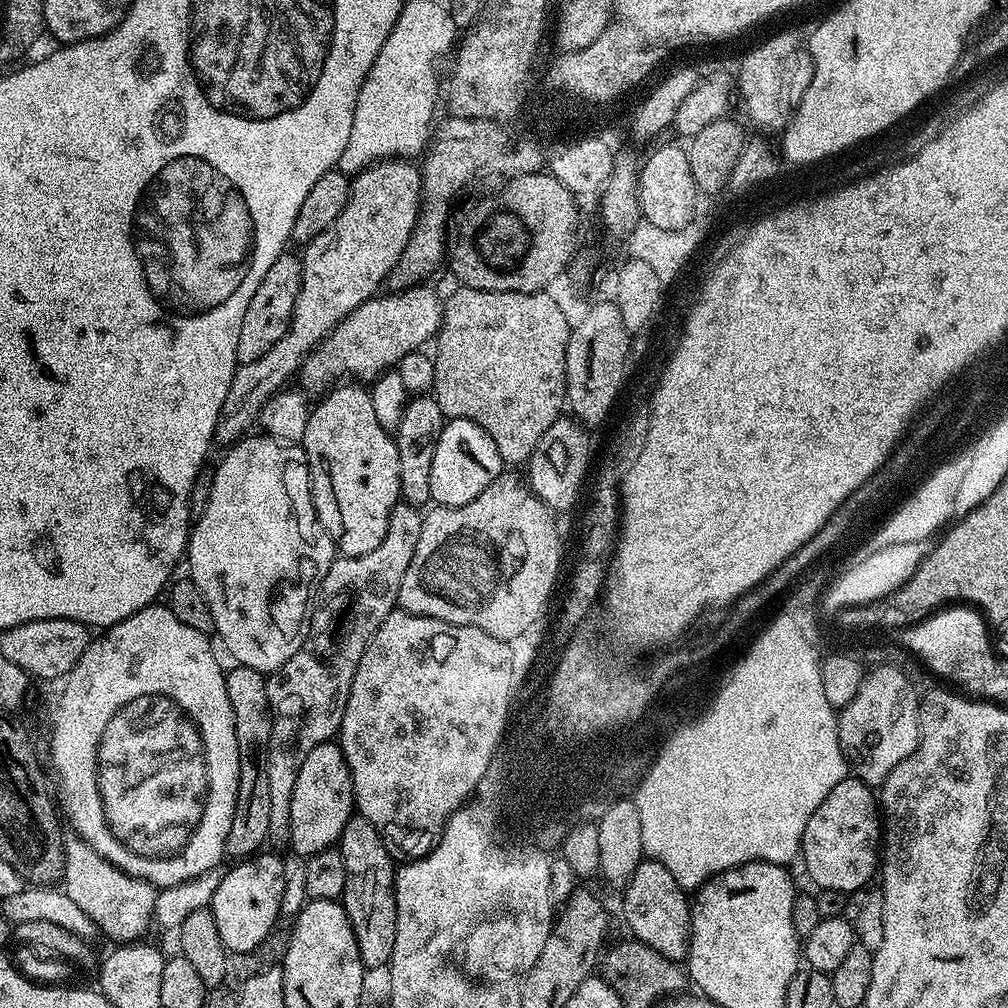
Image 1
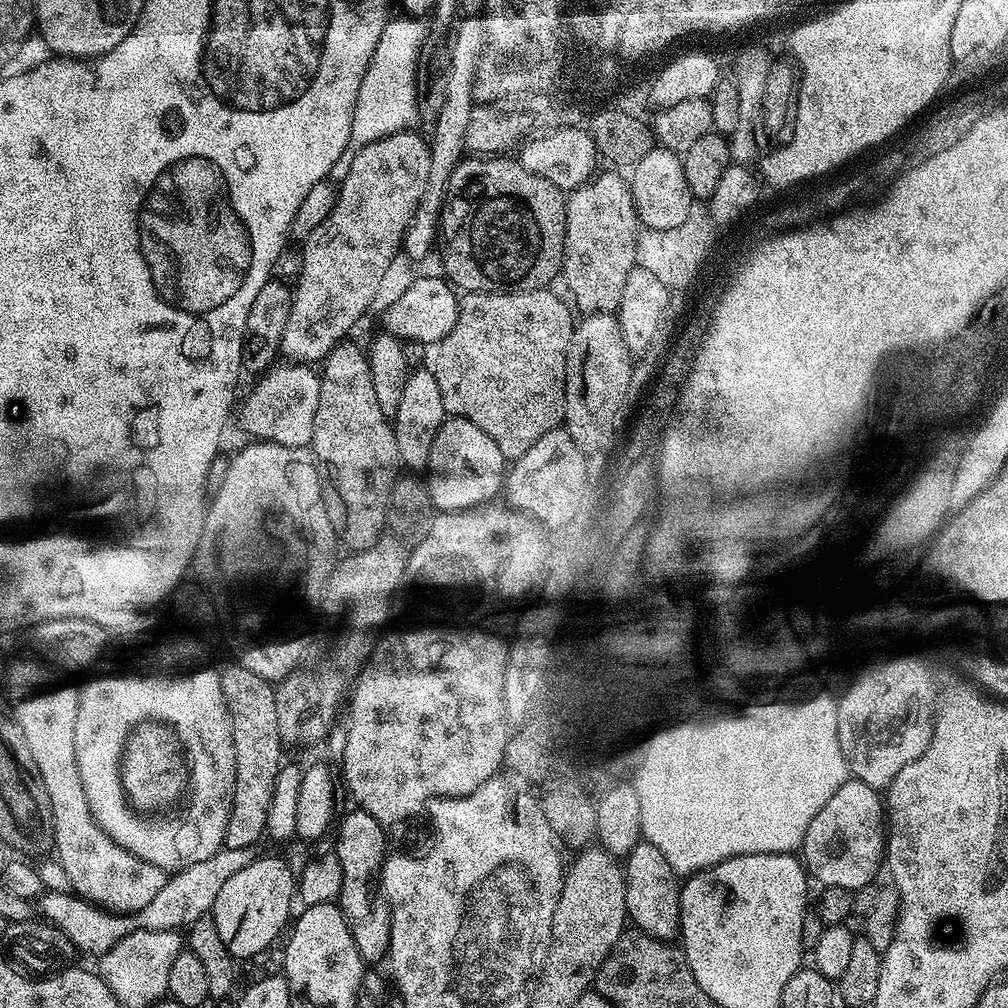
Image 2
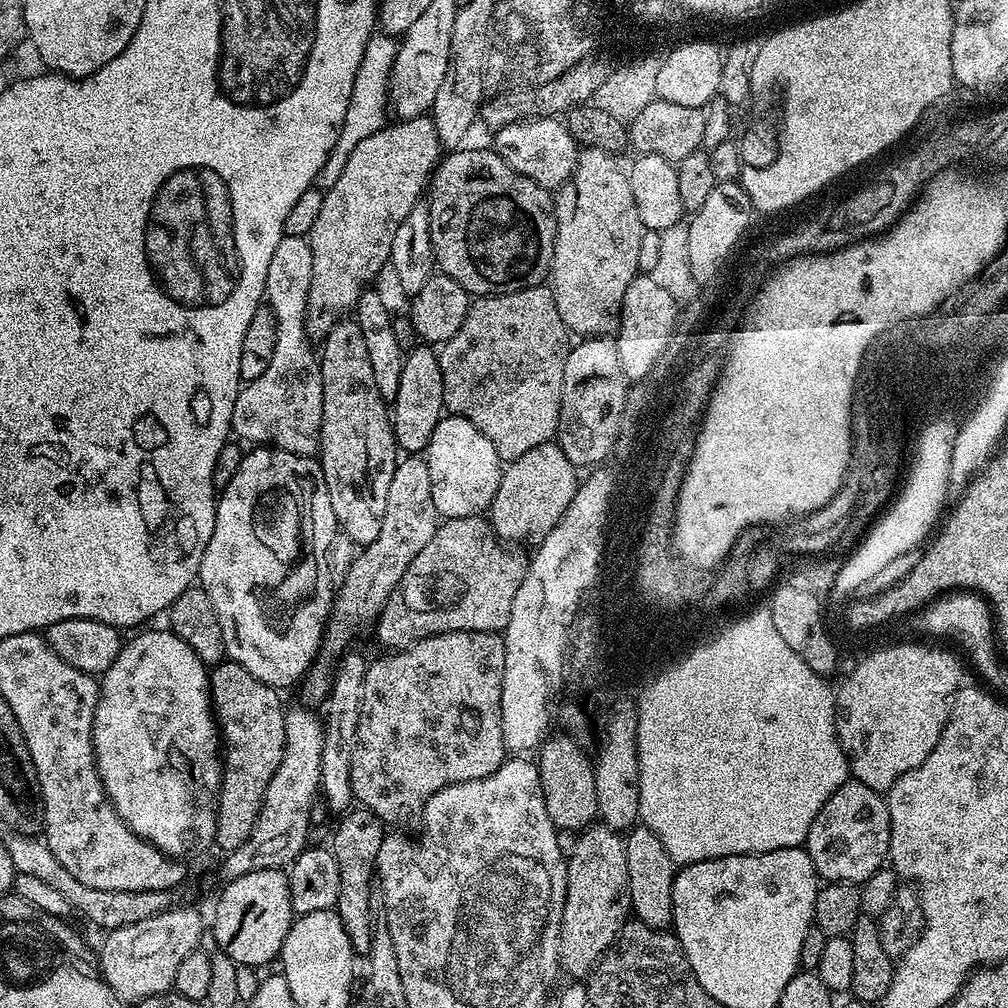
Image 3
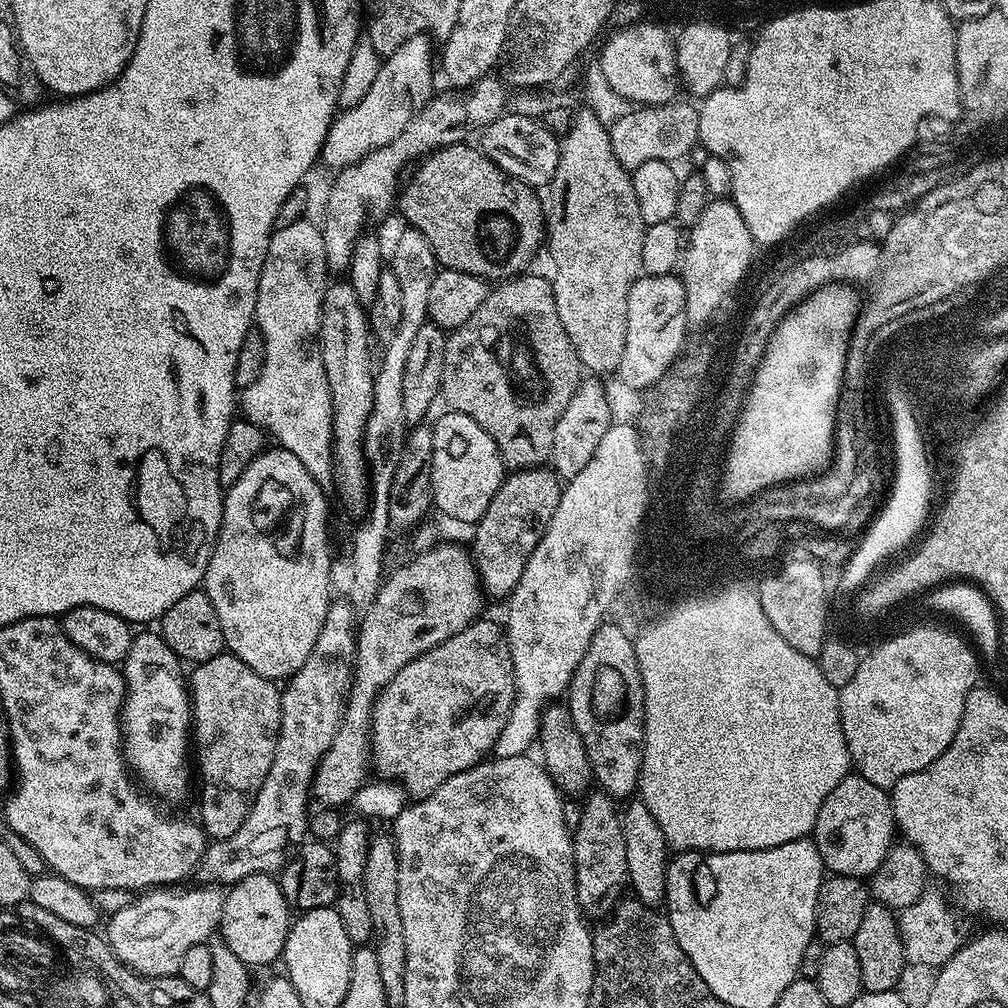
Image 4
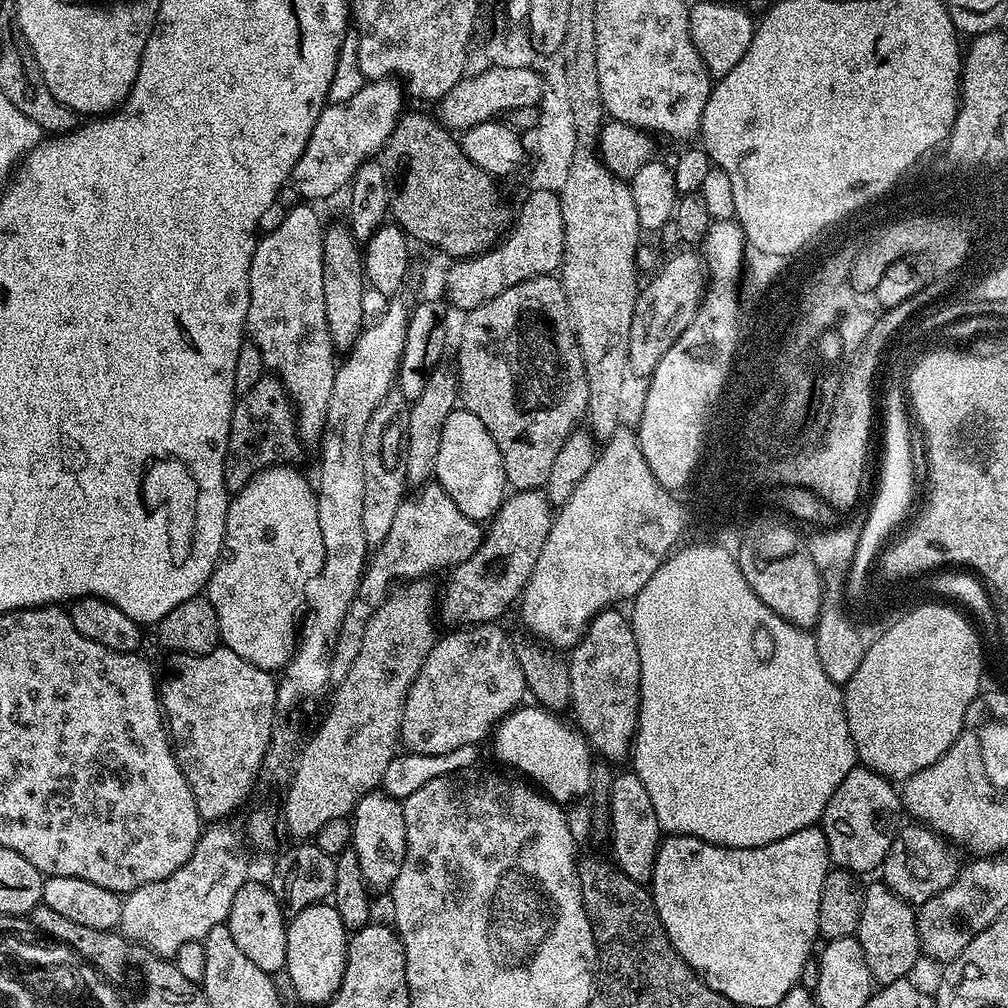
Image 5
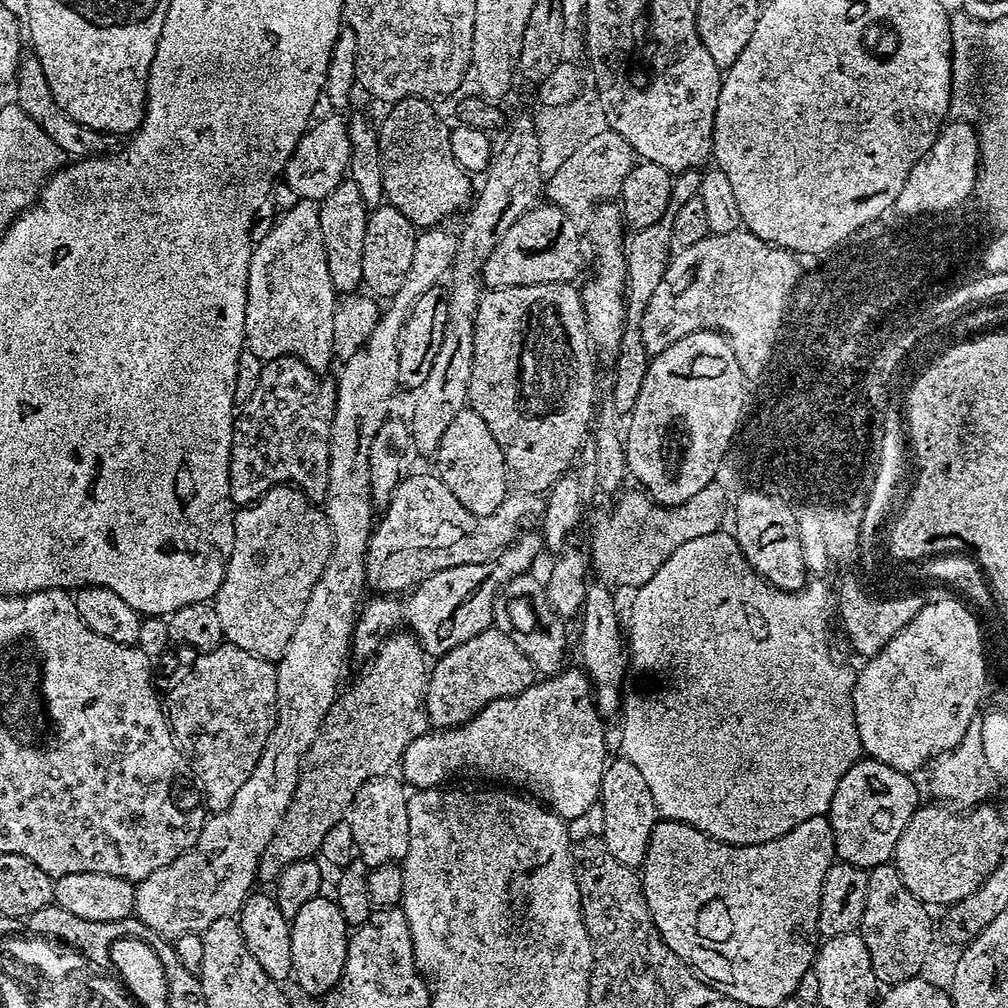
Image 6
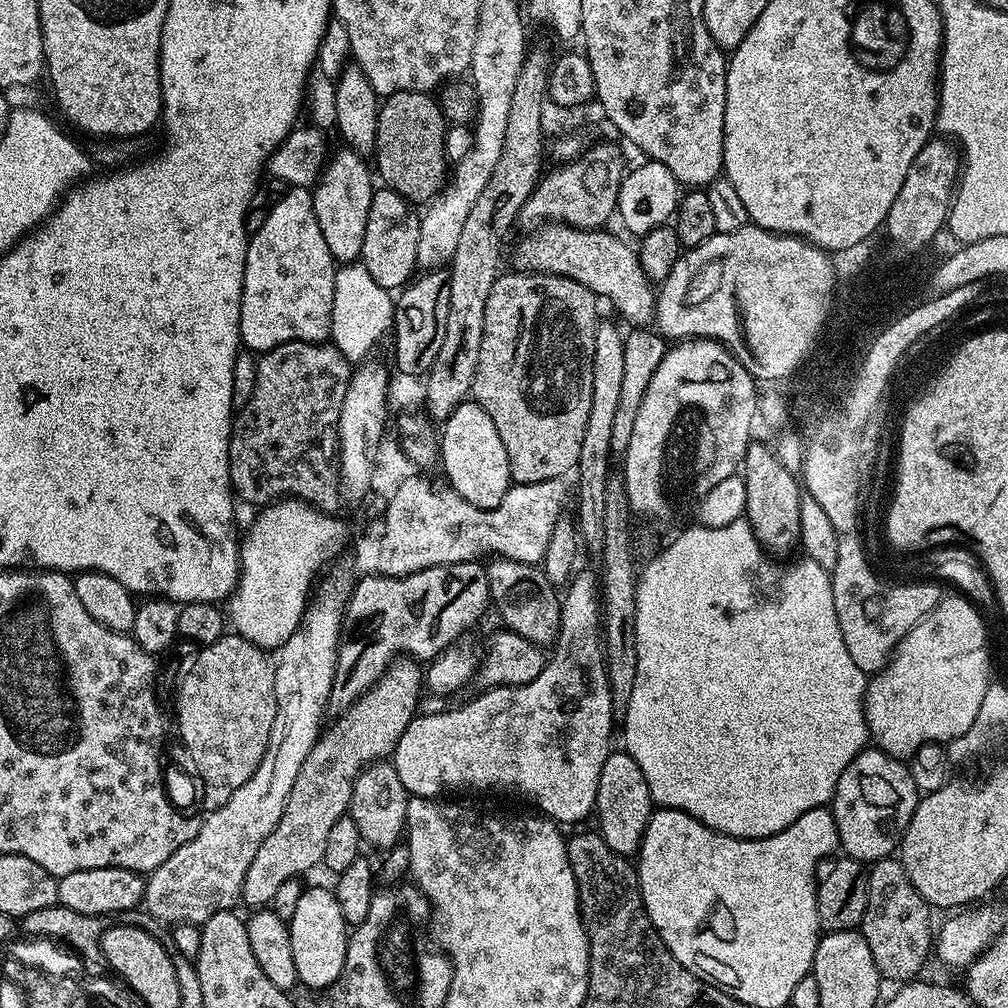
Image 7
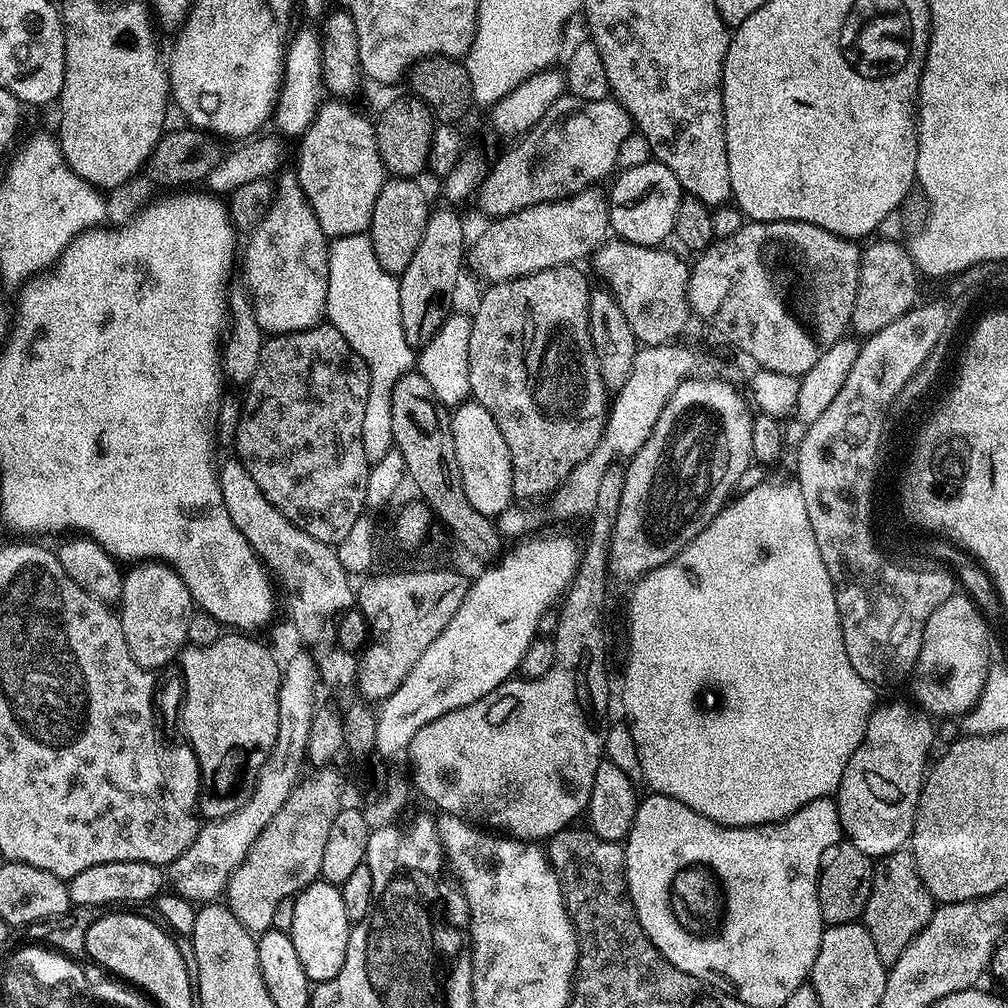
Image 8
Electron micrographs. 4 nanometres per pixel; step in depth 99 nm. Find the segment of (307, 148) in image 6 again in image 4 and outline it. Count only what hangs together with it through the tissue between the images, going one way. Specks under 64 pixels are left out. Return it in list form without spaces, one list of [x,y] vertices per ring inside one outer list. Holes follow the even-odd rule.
[[[427,35],[415,36],[402,42],[398,50],[383,57],[378,78],[374,78],[370,90],[366,90],[366,98],[362,98],[362,102],[352,108],[343,109],[333,119],[318,159],[325,169],[341,170],[349,167],[371,151],[394,142],[394,138],[406,130],[406,124],[434,96],[432,47],[433,41]]]

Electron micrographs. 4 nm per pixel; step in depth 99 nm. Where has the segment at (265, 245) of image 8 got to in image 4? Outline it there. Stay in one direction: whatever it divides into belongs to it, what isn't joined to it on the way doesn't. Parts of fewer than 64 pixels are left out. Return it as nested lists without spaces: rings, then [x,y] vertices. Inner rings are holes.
[[[305,218],[276,228],[267,244],[266,260],[262,262],[262,274],[258,278],[258,298],[256,299],[255,327],[264,339],[266,358],[262,362],[262,374],[249,388],[238,396],[238,408],[243,419],[258,426],[269,437],[272,436],[279,447],[284,448],[322,486],[333,483],[332,467],[332,399],[330,386],[326,382],[326,370],[322,366],[320,353],[320,315],[322,298],[330,280],[330,269],[325,258],[325,248],[321,227]]]

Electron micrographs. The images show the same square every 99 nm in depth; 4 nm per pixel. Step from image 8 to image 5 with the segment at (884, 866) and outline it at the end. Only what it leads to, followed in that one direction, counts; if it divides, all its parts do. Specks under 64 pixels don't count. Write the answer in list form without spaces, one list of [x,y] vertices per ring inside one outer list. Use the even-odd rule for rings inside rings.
[[[883,882],[869,883],[865,887],[862,918],[858,922],[855,938],[862,946],[862,954],[866,954],[866,966],[870,966],[870,974],[877,985],[905,979],[908,971],[915,966],[916,959],[921,959],[916,913],[913,905],[898,898],[898,894],[894,894],[894,890],[887,888]]]

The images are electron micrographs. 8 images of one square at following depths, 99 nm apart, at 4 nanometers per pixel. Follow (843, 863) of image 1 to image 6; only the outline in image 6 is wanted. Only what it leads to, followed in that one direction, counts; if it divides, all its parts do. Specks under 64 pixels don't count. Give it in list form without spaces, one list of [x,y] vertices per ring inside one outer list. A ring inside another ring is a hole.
[[[861,758],[854,766],[850,766],[850,770],[846,770],[846,774],[842,774],[838,782],[838,790],[834,790],[834,798],[830,802],[826,815],[834,830],[836,855],[843,863],[870,870],[879,864],[887,864],[893,859],[898,838],[902,830],[906,830],[906,822],[910,822],[910,818],[921,803],[920,796],[916,793],[915,782],[906,773],[900,771],[899,767],[891,768],[877,760]]]

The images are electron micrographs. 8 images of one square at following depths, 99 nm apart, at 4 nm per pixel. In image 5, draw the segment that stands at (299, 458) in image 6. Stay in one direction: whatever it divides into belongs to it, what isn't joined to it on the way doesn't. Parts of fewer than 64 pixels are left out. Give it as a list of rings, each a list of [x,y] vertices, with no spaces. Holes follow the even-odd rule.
[[[266,374],[250,390],[243,393],[232,405],[230,438],[226,446],[224,485],[229,493],[241,492],[262,470],[275,468],[277,464],[289,466],[297,463],[302,441],[296,428],[296,409],[279,376]]]

